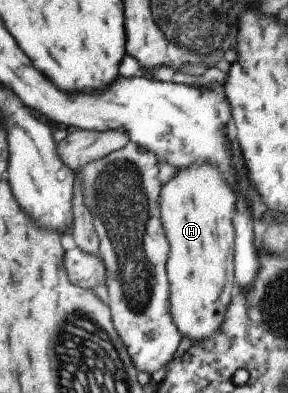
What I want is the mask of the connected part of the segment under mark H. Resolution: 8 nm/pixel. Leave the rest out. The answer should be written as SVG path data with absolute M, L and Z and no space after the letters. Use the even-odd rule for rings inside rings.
M203 160L190 167L177 169L175 176L162 185L158 200L161 224L170 244L170 255L166 262L170 284L170 314L179 332L190 338L187 340L194 340L194 344L205 343L218 331L225 318L227 305L237 290L234 275L235 227L232 219L238 198L219 170L220 168L203 163Z

